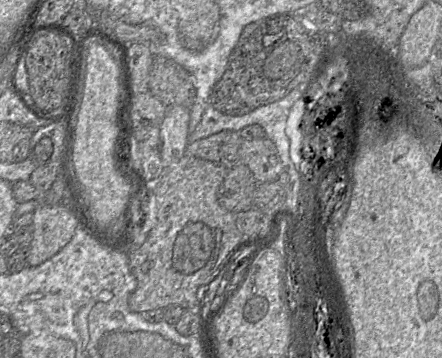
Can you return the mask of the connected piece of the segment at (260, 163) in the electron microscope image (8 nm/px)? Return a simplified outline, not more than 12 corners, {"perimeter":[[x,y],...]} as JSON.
{"perimeter":[[269,138],[243,139],[240,163],[258,183],[276,181],[283,170]]}

